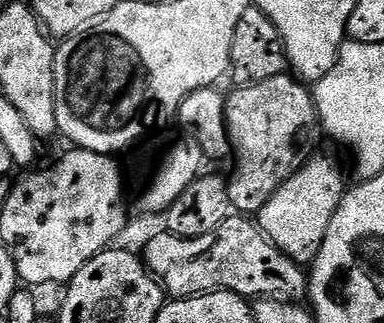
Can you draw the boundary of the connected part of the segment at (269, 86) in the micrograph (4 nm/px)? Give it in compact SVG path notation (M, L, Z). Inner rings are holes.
M285 73L278 77L270 77L270 81L255 83L249 87L236 87L227 92L224 101L224 129L226 139L232 142L236 150L236 168L227 176L228 192L232 202L232 211L245 216L255 216L274 197L274 193L288 180L290 166L288 158L292 155L292 146L300 135L300 130L311 119L315 120L316 101L313 92L295 74Z

